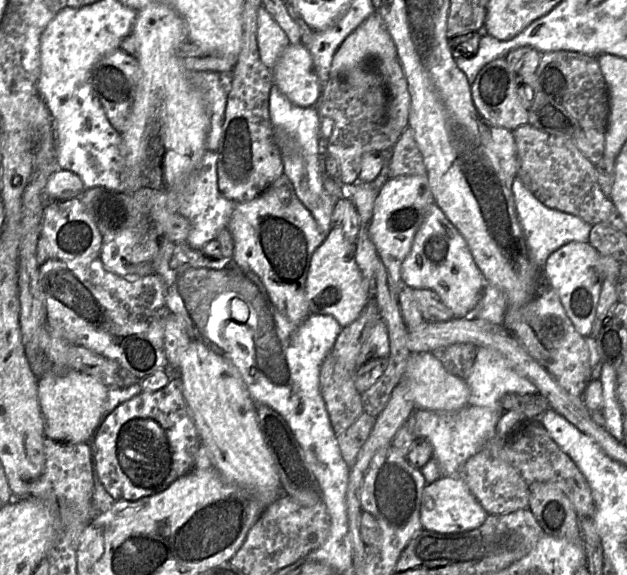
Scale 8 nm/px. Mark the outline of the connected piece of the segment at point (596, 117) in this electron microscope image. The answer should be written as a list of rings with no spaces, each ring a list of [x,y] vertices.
[[[565,50],[545,52],[541,54],[535,75],[528,123],[540,130],[569,137],[588,160],[598,163],[604,155],[609,97],[597,57]]]

